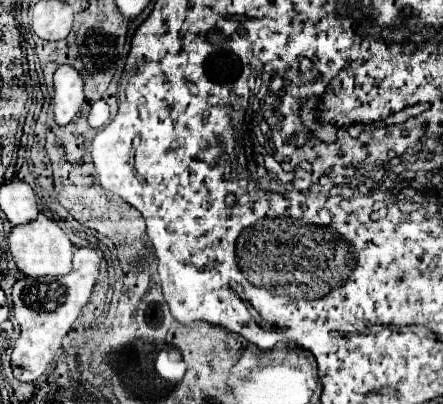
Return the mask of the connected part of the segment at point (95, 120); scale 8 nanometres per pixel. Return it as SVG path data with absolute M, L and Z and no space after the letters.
M98 100L91 105L89 124L91 128L101 128L109 120L109 108L104 100Z

